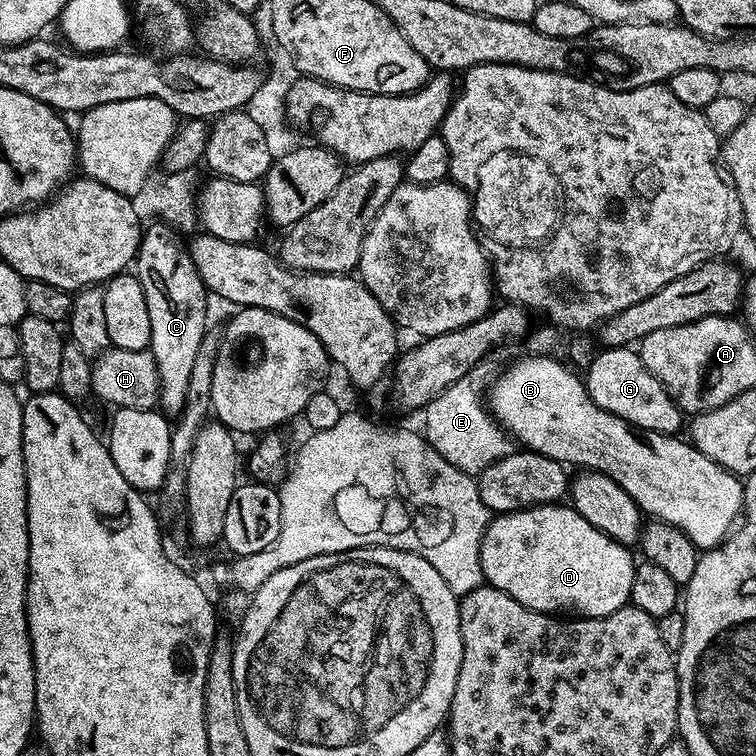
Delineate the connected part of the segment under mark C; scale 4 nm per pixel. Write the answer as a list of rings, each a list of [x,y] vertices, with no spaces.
[[[162,221],[149,223],[140,239],[134,261],[134,272],[142,282],[149,311],[151,342],[148,350],[154,354],[159,376],[159,409],[170,418],[177,417],[185,406],[191,367],[208,331],[207,288],[201,282],[191,253],[180,244],[177,231]]]

